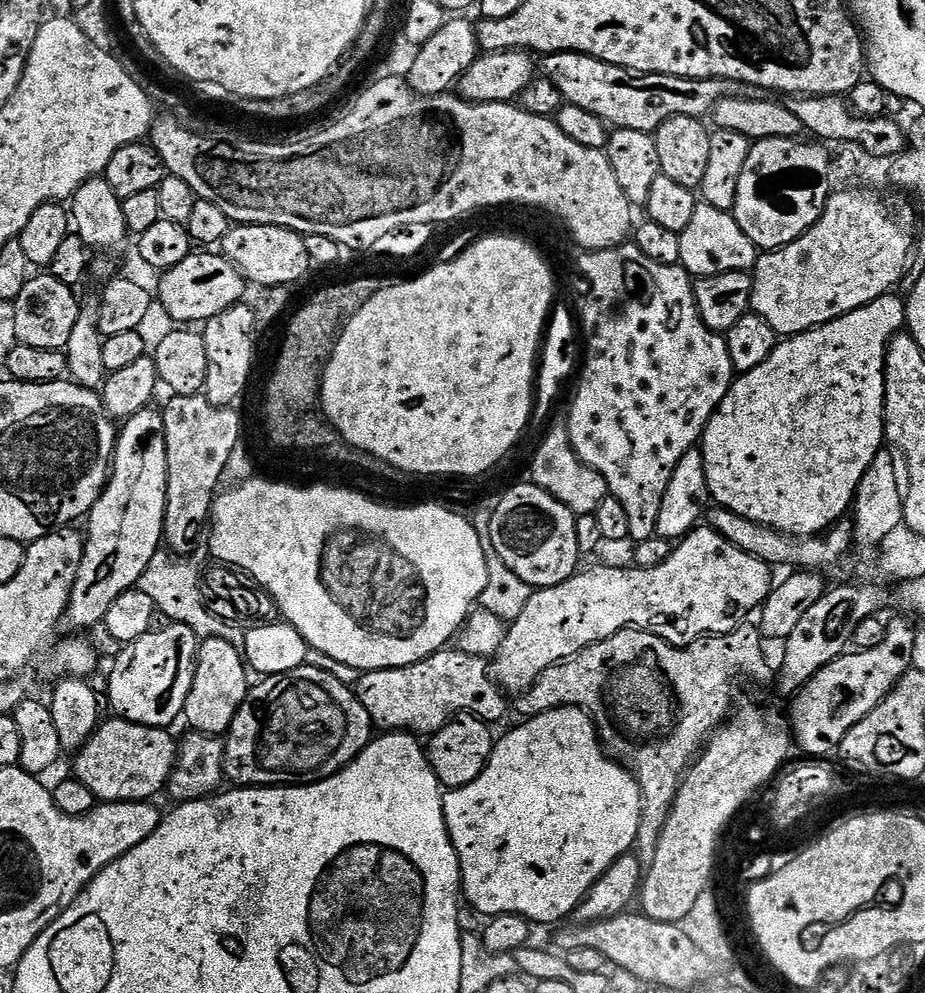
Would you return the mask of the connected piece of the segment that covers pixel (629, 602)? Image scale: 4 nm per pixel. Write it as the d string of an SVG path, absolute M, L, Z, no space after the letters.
M697 526L673 547L672 553L661 564L653 568L629 566L592 568L589 572L580 570L558 586L535 589L522 614L507 625L505 641L494 657L494 675L505 693L525 693L548 667L577 656L592 644L610 639L629 626L661 636L676 648L685 648L704 637L724 636L741 627L740 616L755 613L763 605L774 587L772 572L769 564L754 558L754 554L746 554L746 550L738 550L734 542L726 542L726 538L713 528Z

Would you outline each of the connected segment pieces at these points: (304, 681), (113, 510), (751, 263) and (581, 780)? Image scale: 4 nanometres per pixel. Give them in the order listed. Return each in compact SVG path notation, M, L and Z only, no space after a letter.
M295 668L282 676L269 676L259 681L261 684L249 691L248 697L242 702L234 722L229 726L224 740L224 775L236 786L291 786L294 784L313 784L319 780L330 778L338 774L356 755L364 749L367 744L374 739L374 725L370 714L366 714L366 706L362 706L360 699L356 697L355 691L351 687L344 685L338 678L332 677L329 673L324 673L320 669Z
M149 406L142 410L138 410L132 417L125 419L119 425L116 434L116 449L112 455L112 470L108 478L108 485L104 488L104 492L98 498L98 502L94 502L94 506L89 510L86 523L88 523L88 532L86 531L86 539L84 541L84 557L80 563L80 569L76 575L76 581L72 587L70 594L70 602L67 610L64 611L63 623L69 624L72 628L92 628L103 625L106 618L106 610L110 610L110 606L114 606L117 598L123 592L130 591L131 588L136 587L136 583L142 576L142 572L146 570L150 564L150 560L161 551L162 541L164 538L164 519L166 518L166 490L168 489L168 463L166 462L166 430L164 429L164 413L157 410L155 407Z
M703 202L697 203L686 230L679 234L682 242L679 267L684 268L693 278L755 269L758 259L756 243L746 238L746 230L738 226L732 212L723 212Z
M556 708L556 709L552 709L552 710L546 710L546 712L545 712L545 713L540 713L540 714L538 714L538 715L537 715L537 716L530 716L530 717L527 717L527 719L525 719L525 720L524 720L524 721L523 721L523 722L520 722L520 723L524 723L524 724L520 724L520 725L518 725L518 726L517 726L517 728L512 728L512 729L510 729L510 730L509 730L509 732L508 732L508 733L506 733L506 734L505 734L505 736L504 736L504 737L502 737L502 738L501 738L501 740L500 740L500 737L499 737L499 739L497 739L497 740L496 740L496 741L495 741L495 743L493 743L493 745L492 745L492 753L491 753L491 754L490 754L490 758L489 758L489 759L488 759L488 764L487 764L487 766L485 766L485 767L484 767L484 769L483 769L483 770L482 770L482 774L478 774L478 778L474 778L474 782L470 782L470 783L469 783L469 784L467 784L467 785L466 785L466 786L462 786L462 787L461 787L461 788L453 788L453 789L451 789L451 790L448 790L448 791L445 791L445 792L444 792L444 793L443 793L443 798L444 798L444 821L445 821L445 822L446 822L446 826L447 826L447 827L448 827L448 837L449 837L449 838L451 838L451 840L452 840L452 845L453 845L453 846L454 846L454 850L455 850L455 851L456 851L456 853L457 853L457 854L458 854L458 858L459 858L459 859L460 859L460 879L461 879L461 881L462 881L462 896L463 896L463 899L465 899L465 898L466 898L466 899L468 899L468 900L469 900L469 902L470 902L470 903L472 903L472 904L473 904L473 906L474 906L474 907L476 907L476 908L477 908L477 910L478 910L478 911L480 911L480 912L481 912L481 914L482 914L482 915L484 915L484 918L491 918L491 917L494 917L494 916L522 916L522 917L524 917L524 919L525 919L525 920L527 920L527 921L529 921L529 922L531 922L531 923L532 923L532 924L533 924L533 925L536 925L536 924L556 924L556 923L557 923L557 924L556 924L556 925L559 925L559 924L560 924L560 923L561 923L561 922L564 922L564 921L560 921L560 922L559 922L559 920L564 920L564 919L566 919L566 918L567 918L567 916L568 916L568 919L569 919L569 917L571 917L571 916L572 916L572 915L573 915L573 913L575 913L575 911L576 911L576 908L577 908L577 907L578 907L578 906L579 906L579 905L580 905L580 904L581 904L581 903L582 903L582 902L583 902L583 901L584 901L584 897L585 897L585 896L587 896L587 895L588 895L588 891L589 891L589 890L590 890L590 886L594 886L594 882L595 882L595 881L596 881L596 880L597 880L597 879L598 879L598 877L600 877L600 876L601 876L601 874L603 874L603 873L604 873L604 872L605 872L605 870L606 870L606 869L607 869L607 868L609 868L609 867L610 867L610 865L611 865L611 864L613 864L613 863L614 863L614 861L616 861L616 859L618 859L618 857L619 857L619 856L626 856L626 855L629 855L629 853L631 853L631 852L632 852L632 851L633 851L633 848L634 848L634 845L635 845L635 842L636 842L636 835L637 835L637 834L638 834L638 826L639 826L639 825L640 825L640 811L641 811L641 810L642 810L642 798L641 798L641 797L640 797L640 787L639 787L639 786L638 786L638 782L637 782L637 781L636 781L636 779L635 779L635 778L634 778L634 777L632 777L632 774L631 774L631 772L629 772L629 771L628 771L628 769L627 769L627 768L625 768L625 767L624 767L624 765L623 765L623 764L621 764L621 763L619 763L619 762L617 762L617 761L616 761L616 760L615 760L615 759L612 759L612 758L609 758L609 757L608 757L608 756L607 756L607 755L606 755L606 749L605 749L605 747L604 747L604 745L603 745L603 744L601 744L601 742L600 742L600 738L599 738L599 736L597 736L597 735L596 735L596 723L594 723L594 721L592 721L592 718L591 718L591 716L589 716L589 715L588 715L588 713L586 713L586 712L584 712L584 711L582 711L582 710L581 710L581 709L580 709L580 708Z

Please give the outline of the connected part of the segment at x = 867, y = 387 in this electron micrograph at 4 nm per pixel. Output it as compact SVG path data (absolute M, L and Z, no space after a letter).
M843 319L831 320L818 328L811 328L808 332L801 332L798 336L789 336L781 339L775 350L770 354L770 358L766 358L766 362L762 362L762 366L754 366L754 370L737 375L732 381L730 390L726 394L726 398L722 398L722 402L716 408L716 413L710 418L710 422L706 426L702 437L702 451L704 453L704 465L706 466L706 478L708 479L708 495L719 507L728 508L734 514L742 514L742 518L750 518L750 522L758 522L770 526L779 532L785 532L787 536L819 536L828 531L829 528L841 523L845 519L844 516L849 515L850 509L853 507L856 491L862 482L862 478L866 474L866 470L870 470L870 466L874 462L874 458L882 451L886 444L884 435L884 373L876 370L876 372L844 372L844 324Z

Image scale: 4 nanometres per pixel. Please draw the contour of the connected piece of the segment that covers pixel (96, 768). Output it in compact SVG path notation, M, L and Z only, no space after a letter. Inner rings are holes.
M117 716L105 719L96 729L95 734L87 740L86 746L80 748L75 755L75 779L90 790L101 803L128 803L130 801L149 801L155 799L156 794L163 793L167 787L170 774L176 765L179 743L170 734L171 731L163 728L142 726Z

